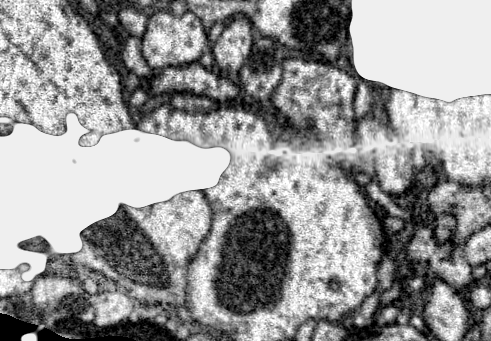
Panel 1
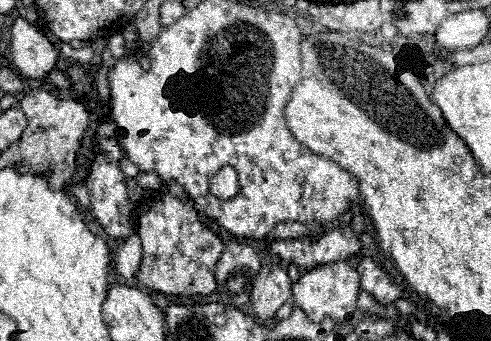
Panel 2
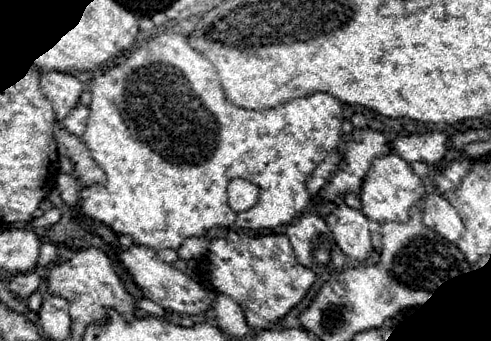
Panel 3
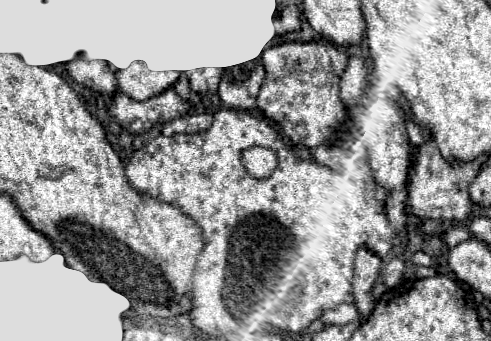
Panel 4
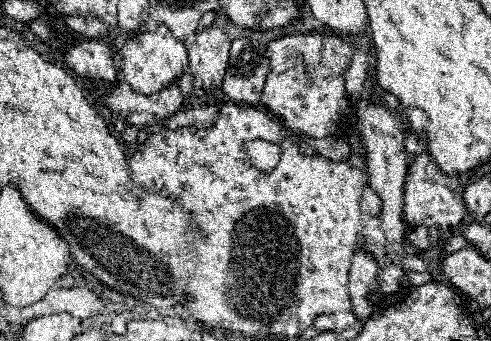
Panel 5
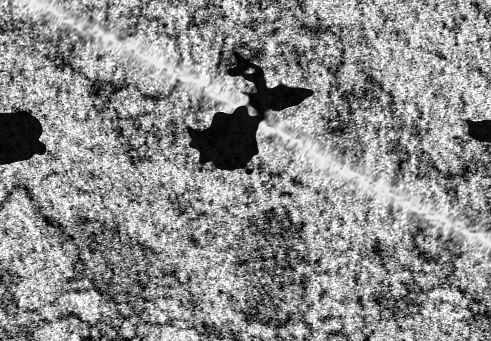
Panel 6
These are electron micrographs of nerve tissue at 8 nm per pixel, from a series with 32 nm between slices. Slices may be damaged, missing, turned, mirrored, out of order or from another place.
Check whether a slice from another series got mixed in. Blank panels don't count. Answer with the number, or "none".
none

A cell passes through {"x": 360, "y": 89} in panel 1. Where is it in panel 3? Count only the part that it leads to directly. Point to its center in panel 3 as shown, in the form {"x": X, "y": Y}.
{"x": 231, "y": 321}

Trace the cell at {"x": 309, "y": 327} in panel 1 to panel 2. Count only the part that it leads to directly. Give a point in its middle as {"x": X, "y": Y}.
{"x": 169, "y": 9}

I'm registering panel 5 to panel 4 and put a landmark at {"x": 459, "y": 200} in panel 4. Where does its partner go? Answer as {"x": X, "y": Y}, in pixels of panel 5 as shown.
{"x": 455, "y": 207}

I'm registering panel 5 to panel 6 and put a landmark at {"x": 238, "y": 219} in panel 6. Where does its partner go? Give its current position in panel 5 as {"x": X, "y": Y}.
{"x": 230, "y": 215}

